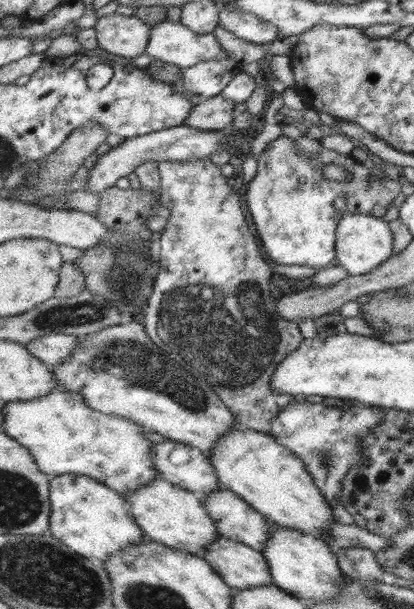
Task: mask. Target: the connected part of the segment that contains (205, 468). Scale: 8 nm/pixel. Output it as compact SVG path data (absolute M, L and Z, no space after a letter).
M166 440L154 445L152 455L154 465L159 470L158 479L201 495L223 490L210 456L196 447Z

